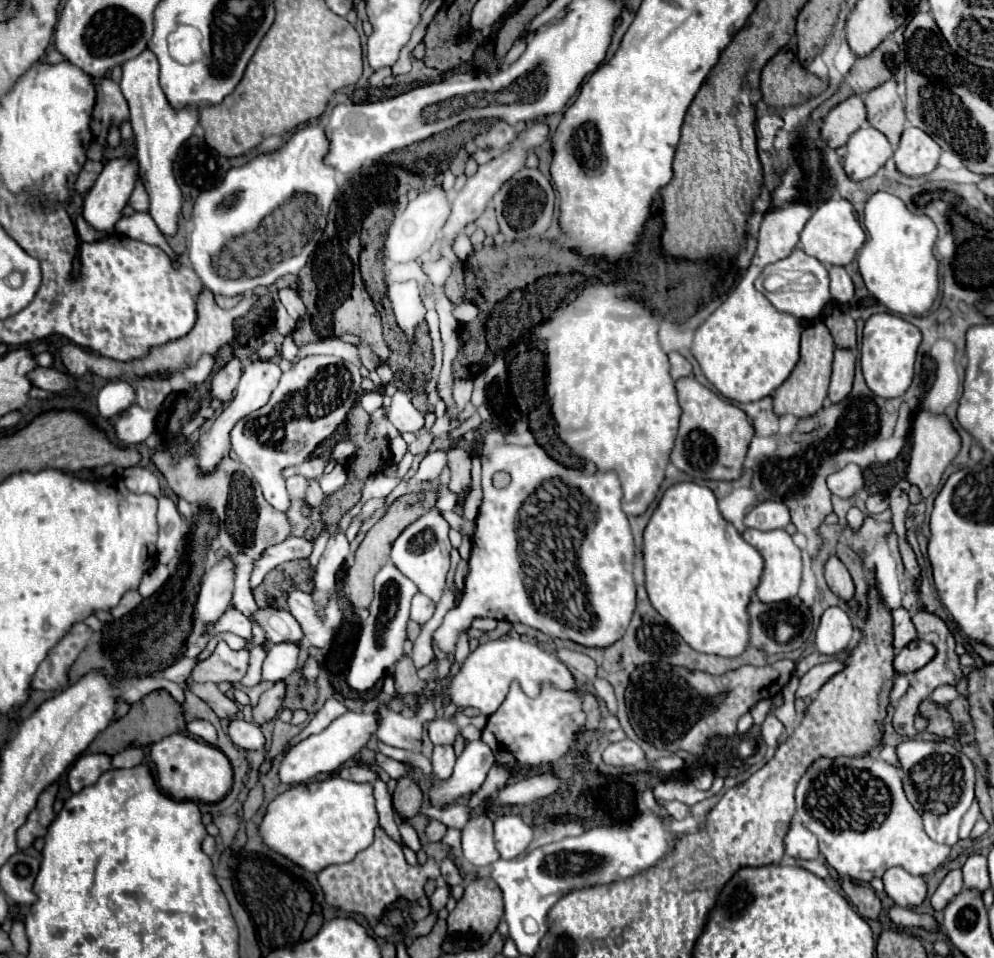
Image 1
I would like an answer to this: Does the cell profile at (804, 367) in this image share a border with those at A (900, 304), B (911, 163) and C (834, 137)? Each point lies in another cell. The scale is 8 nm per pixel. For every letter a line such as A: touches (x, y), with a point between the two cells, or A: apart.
A: apart
B: apart
C: apart

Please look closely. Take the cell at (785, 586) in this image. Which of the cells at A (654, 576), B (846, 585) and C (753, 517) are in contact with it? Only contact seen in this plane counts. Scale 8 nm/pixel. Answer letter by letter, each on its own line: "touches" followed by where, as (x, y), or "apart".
A: touches (759, 554)
B: apart
C: touches (767, 530)

